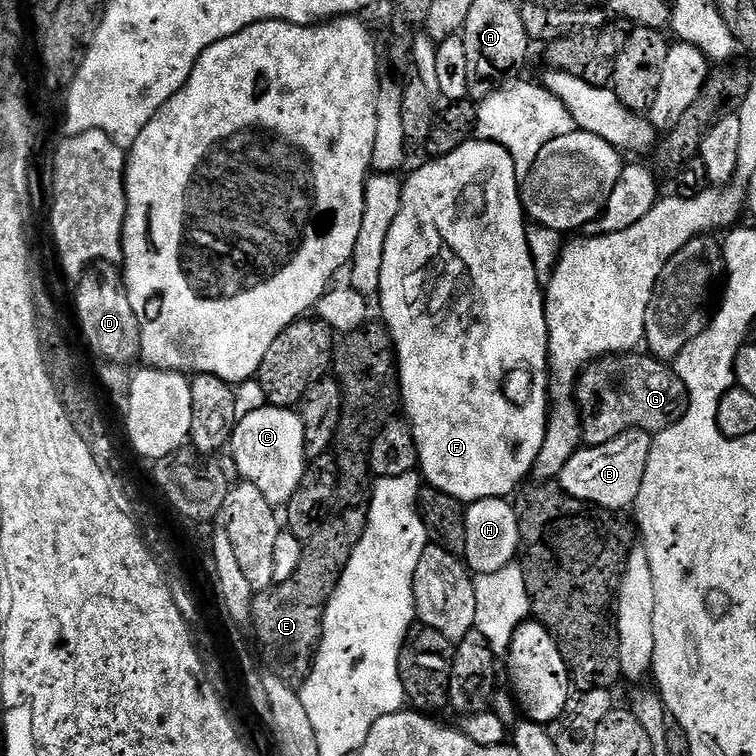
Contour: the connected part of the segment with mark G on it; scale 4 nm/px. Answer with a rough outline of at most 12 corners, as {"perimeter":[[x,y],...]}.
{"perimeter":[[651,354],[593,360],[574,384],[582,440],[677,424],[689,394]]}

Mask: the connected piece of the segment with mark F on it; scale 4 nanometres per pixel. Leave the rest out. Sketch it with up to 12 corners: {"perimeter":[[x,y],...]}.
{"perimeter":[[514,160],[403,181],[378,296],[419,475],[533,475],[545,291]]}

